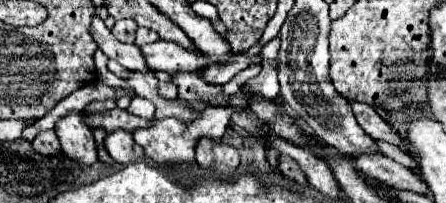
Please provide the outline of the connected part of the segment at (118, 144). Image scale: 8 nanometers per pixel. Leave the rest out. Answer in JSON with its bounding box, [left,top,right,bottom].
[104,130,144,164]

